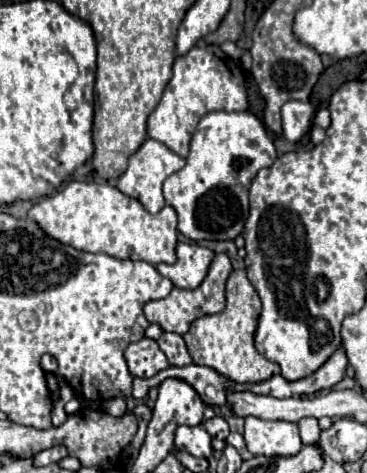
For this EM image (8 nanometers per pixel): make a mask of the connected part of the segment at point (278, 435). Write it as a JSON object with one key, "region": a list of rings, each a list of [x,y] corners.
{"region":[[[246,417],[244,427],[246,447],[252,455],[296,455],[302,449],[298,425],[290,421],[264,421],[260,417]]]}

